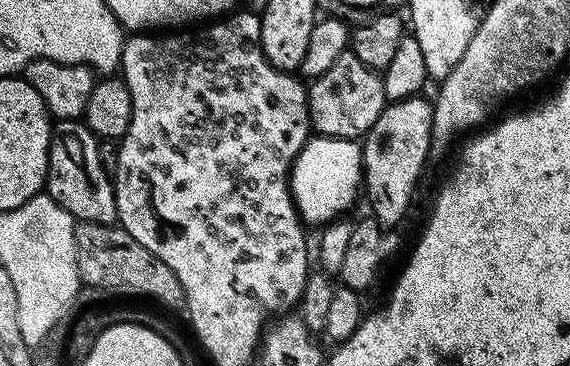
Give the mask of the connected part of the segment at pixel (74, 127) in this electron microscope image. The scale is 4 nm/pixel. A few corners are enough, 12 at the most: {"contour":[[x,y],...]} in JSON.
{"contour":[[55,121],[44,190],[113,226],[114,184],[85,121]]}

